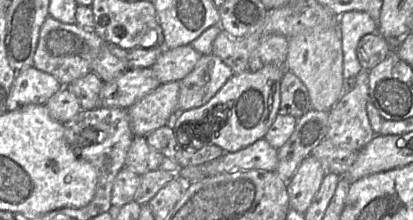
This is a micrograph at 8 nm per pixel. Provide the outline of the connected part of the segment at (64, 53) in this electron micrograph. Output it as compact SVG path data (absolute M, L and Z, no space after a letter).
M48 16L40 29L33 66L55 76L63 86L92 71L92 62L102 49L104 40L94 30L87 30L76 23L66 24Z

